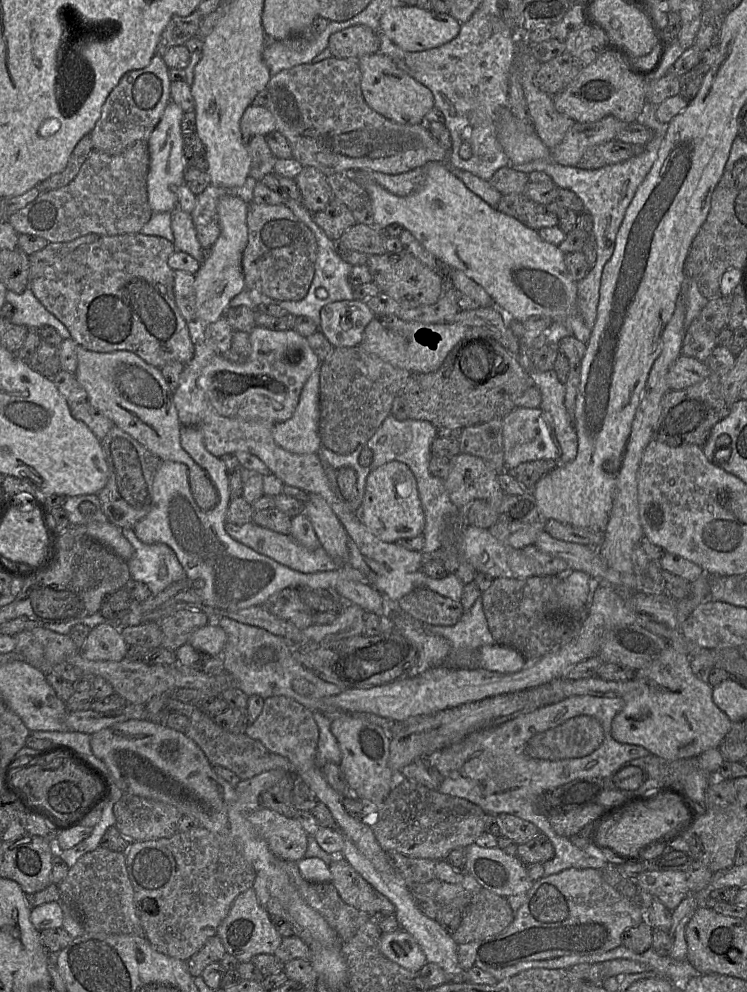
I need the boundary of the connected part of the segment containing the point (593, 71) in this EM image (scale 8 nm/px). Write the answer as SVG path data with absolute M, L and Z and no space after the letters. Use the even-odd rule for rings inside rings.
M616 52L601 53L591 64L583 67L578 76L554 97L558 112L575 122L599 121L613 116L625 123L638 119L646 104L647 80L630 73Z

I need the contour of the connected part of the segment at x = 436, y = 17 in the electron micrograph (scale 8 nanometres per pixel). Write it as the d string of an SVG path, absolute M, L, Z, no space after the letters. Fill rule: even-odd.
M416 5L389 8L380 19L379 33L385 34L394 44L408 52L425 51L442 46L460 32L462 24L450 14L440 14Z

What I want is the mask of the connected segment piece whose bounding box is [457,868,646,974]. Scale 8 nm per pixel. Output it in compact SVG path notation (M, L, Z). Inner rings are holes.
M569 868L535 881L513 922L503 932L483 940L458 945L458 962L463 971L475 966L493 974L520 962L602 954L620 946L624 932L643 920L646 919L641 907L609 885L600 870Z

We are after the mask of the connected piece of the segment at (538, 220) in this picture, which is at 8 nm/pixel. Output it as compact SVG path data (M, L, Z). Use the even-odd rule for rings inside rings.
M523 193L503 195L497 209L536 231L559 226L556 214L549 211L545 205L532 201Z

